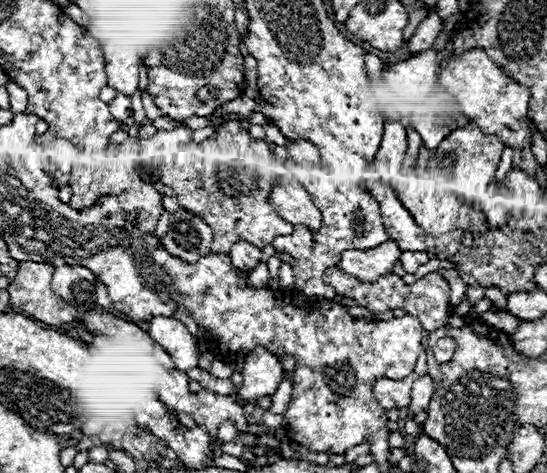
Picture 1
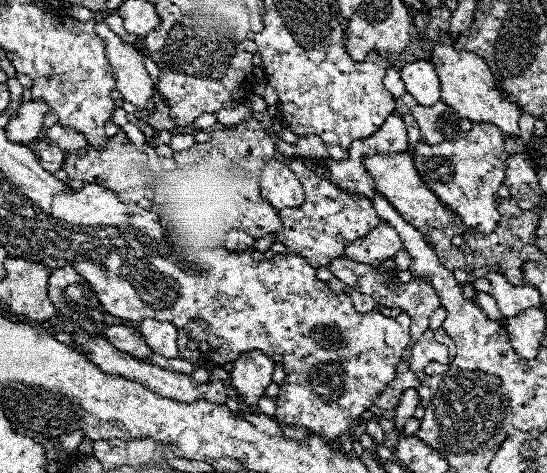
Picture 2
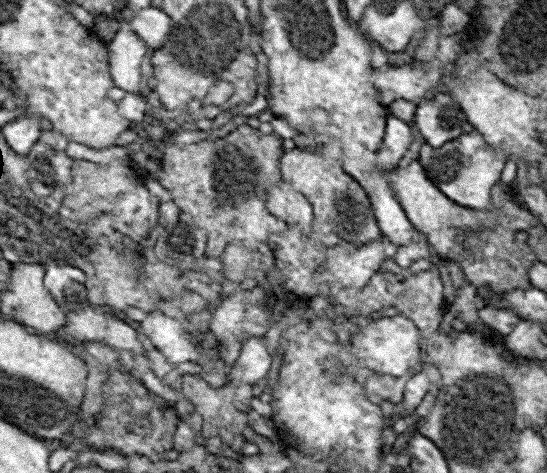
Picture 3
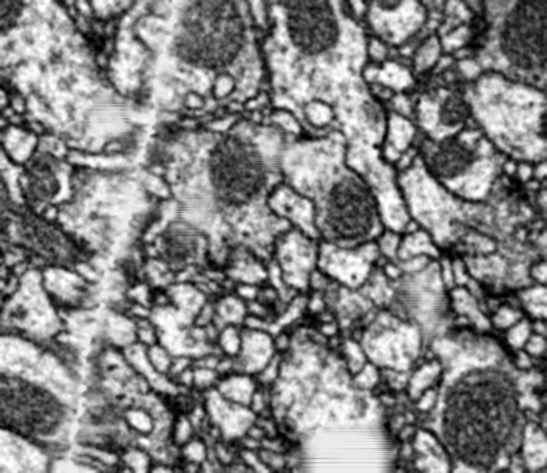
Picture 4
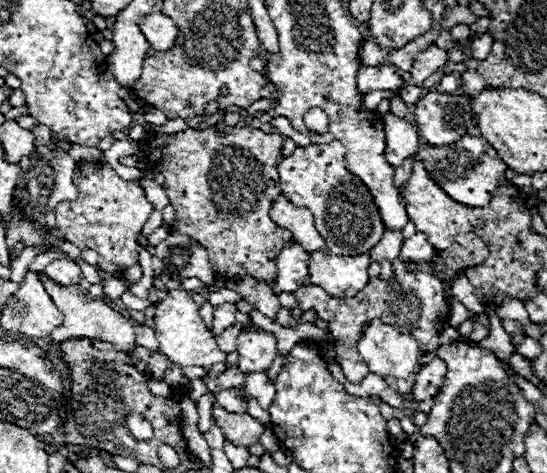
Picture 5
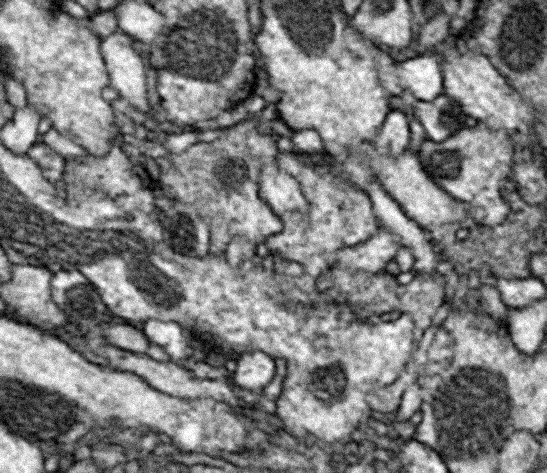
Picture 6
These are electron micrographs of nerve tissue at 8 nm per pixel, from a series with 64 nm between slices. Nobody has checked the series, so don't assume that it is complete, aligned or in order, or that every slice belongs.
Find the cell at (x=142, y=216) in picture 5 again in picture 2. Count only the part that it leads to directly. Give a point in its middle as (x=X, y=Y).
(x=122, y=168)

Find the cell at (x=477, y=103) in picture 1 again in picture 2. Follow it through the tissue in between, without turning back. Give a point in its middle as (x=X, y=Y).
(x=467, y=84)

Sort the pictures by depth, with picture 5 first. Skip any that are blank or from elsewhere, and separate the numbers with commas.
5, 4, 3, 1, 6, 2

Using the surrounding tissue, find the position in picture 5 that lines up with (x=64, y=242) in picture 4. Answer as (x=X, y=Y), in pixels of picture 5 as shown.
(x=65, y=236)

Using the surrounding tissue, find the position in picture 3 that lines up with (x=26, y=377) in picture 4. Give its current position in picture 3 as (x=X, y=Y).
(x=27, y=371)

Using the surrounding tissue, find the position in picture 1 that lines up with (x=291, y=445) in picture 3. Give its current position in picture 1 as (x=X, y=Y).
(x=304, y=455)

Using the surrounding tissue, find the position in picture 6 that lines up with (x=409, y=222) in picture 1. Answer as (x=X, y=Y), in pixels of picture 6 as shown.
(x=400, y=214)

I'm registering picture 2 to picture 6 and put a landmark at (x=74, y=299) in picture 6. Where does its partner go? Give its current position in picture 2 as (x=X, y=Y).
(x=70, y=298)

